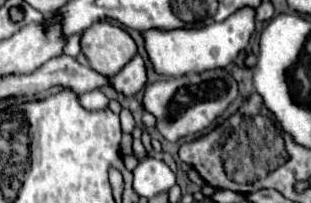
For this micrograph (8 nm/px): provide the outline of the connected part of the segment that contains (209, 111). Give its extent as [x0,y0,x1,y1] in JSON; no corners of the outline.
[143,70,237,142]

